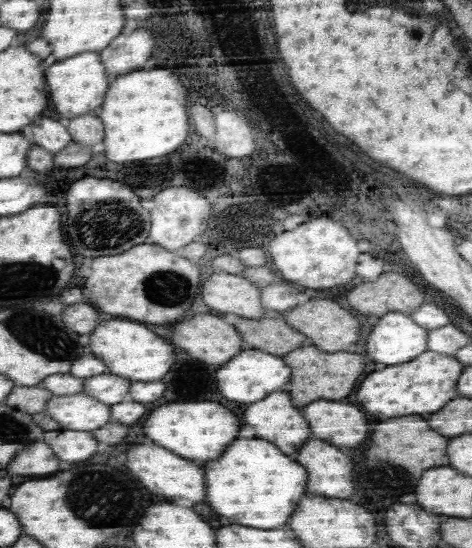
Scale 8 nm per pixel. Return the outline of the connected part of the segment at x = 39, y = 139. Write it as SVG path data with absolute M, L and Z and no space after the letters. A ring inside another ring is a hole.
M45 116L39 122L33 122L31 126L27 126L27 130L33 136L35 145L53 154L63 150L72 141L67 127L58 120Z

